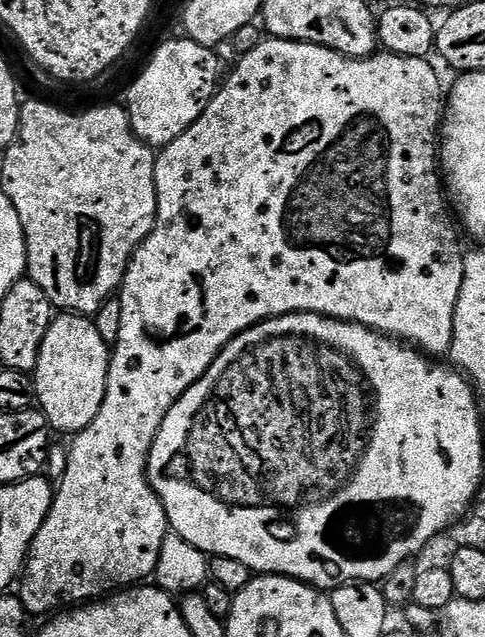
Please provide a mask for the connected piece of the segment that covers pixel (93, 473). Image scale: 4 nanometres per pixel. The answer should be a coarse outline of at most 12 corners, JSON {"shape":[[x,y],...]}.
{"shape":[[266,37],[156,155],[30,616],[156,575],[167,412],[269,318],[453,343],[429,58]]}

